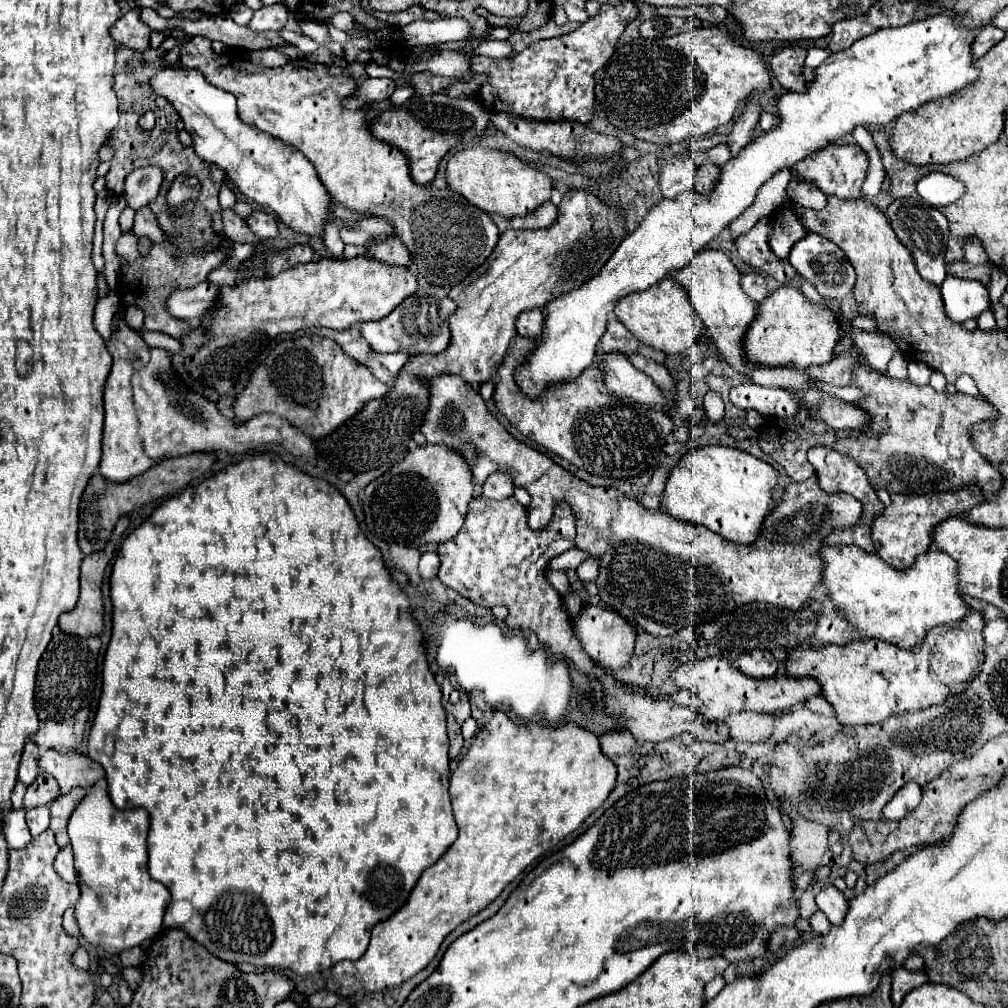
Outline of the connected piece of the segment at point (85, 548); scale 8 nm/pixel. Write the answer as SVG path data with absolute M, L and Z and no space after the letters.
M195 453L195 457L189 457L189 455L171 457L171 459L163 459L161 463L157 463L155 467L145 471L143 475L139 475L131 481L125 481L125 483L111 483L107 479L103 479L99 473L95 473L91 477L91 481L87 483L83 497L81 497L81 511L79 511L79 547L81 547L81 553L89 555L95 551L101 551L105 547L105 543L109 541L111 531L113 531L119 517L133 513L137 505L147 505L147 503L151 503L163 495L179 493L195 477L201 477L205 471L209 471L213 463L215 463L213 455L205 455L205 453Z

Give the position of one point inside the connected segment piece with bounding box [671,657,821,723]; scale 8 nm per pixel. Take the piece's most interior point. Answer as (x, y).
(723, 689)

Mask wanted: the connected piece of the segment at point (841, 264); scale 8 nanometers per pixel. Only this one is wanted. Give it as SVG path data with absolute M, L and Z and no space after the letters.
M809 233L799 243L795 243L795 247L789 253L789 263L797 269L797 273L803 279L807 279L819 291L821 297L843 299L843 297L853 293L853 287L855 287L855 269L853 269L853 265L849 263L845 253L835 243L831 243L829 239L825 239L817 233Z

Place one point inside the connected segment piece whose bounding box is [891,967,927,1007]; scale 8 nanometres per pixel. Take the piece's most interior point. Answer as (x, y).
(904, 980)

